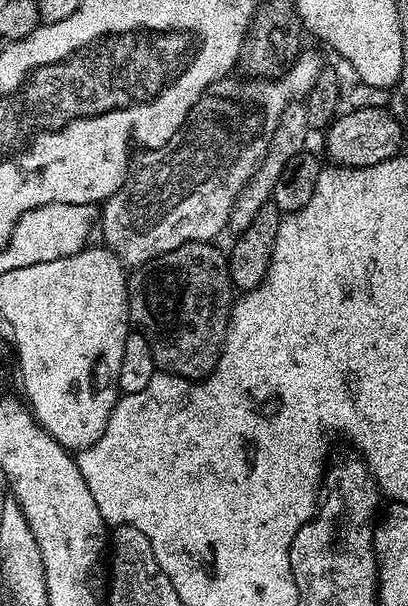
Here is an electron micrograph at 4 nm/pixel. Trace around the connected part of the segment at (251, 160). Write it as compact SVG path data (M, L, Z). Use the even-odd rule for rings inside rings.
M301 50L300 56L276 79L250 79L225 77L211 83L204 96L190 109L186 121L166 145L156 151L145 150L140 167L129 170L124 184L103 204L98 219L99 230L104 230L103 246L124 262L125 268L135 269L170 249L187 243L207 243L227 228L230 209L238 193L250 181L268 151L270 141L282 121L282 113L289 103L303 100L322 70L320 55L316 51Z

